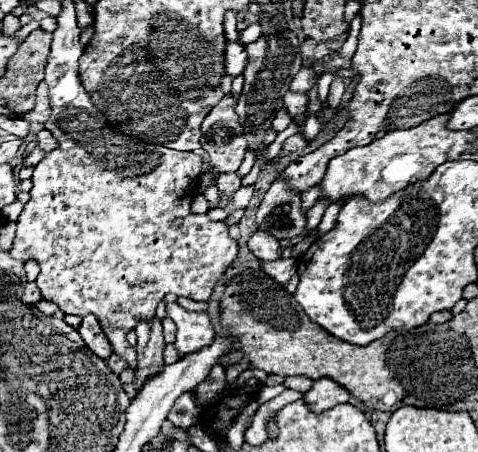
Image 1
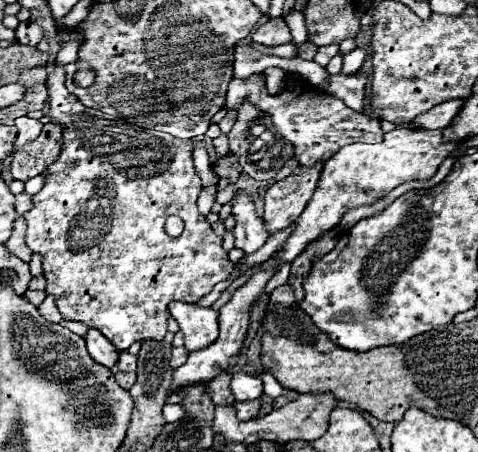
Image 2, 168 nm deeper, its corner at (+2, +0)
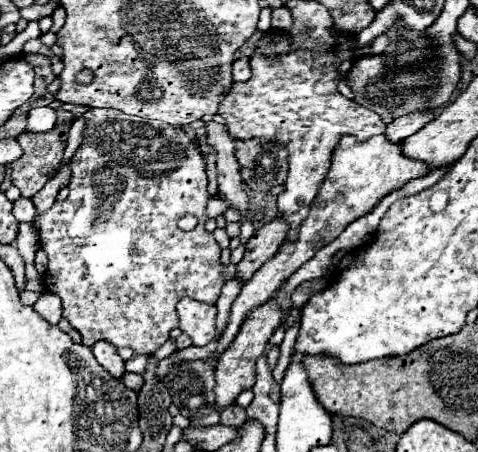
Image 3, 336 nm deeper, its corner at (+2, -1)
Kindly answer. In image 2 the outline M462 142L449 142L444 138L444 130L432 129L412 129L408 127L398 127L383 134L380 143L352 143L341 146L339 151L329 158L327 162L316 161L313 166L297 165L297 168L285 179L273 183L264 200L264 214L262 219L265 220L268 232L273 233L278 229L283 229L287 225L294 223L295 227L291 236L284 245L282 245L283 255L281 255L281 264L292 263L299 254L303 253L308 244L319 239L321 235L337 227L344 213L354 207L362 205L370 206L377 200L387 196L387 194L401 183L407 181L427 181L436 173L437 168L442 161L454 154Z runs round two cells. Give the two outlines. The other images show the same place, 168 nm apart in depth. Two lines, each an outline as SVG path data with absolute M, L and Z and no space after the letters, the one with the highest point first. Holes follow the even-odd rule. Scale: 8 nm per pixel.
M398 127L388 133L384 133L380 143L352 143L341 146L333 157L324 162L317 189L315 189L311 199L307 202L305 210L301 212L301 215L294 222L295 227L291 232L291 236L282 245L283 255L281 255L281 264L286 262L291 264L299 254L303 253L308 244L319 239L321 235L324 235L331 229L336 228L347 210L361 207L362 205L370 206L376 203L377 200L385 197L385 195L387 196L389 192L393 191L401 183L430 180L437 173L437 168L442 161L453 155L454 151L461 144L462 142L459 141L449 142L446 140L444 138L444 130Z
M321 161L313 166L298 164L293 173L267 189L262 219L269 234L296 222L317 189L323 165Z

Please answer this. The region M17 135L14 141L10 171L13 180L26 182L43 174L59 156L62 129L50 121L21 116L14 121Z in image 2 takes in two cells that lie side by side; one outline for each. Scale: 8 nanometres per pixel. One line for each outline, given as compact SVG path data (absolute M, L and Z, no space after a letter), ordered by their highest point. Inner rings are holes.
M21 116L14 121L17 135L14 141L14 150L21 149L25 144L35 141L43 128L44 121Z
M45 120L41 133L35 141L12 152L10 171L13 180L26 182L31 177L43 174L46 167L59 156L61 146L60 125Z

